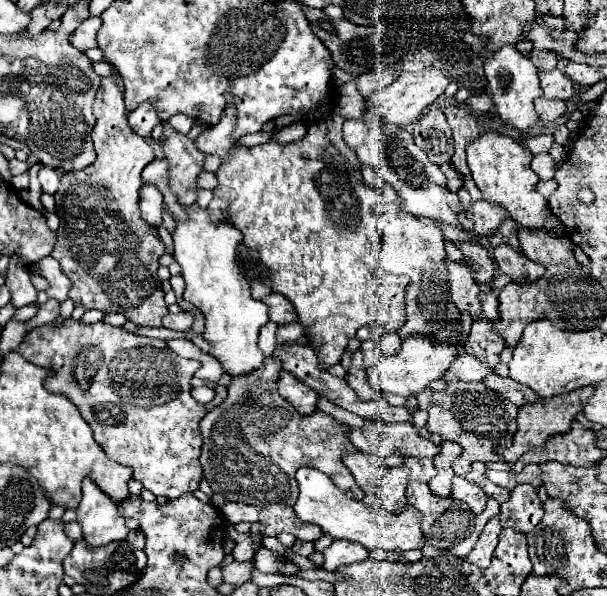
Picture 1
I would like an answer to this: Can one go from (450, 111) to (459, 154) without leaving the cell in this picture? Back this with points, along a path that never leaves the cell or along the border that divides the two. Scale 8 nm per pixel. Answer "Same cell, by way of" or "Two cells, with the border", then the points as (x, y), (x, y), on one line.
Same cell, by way of (453, 122)

